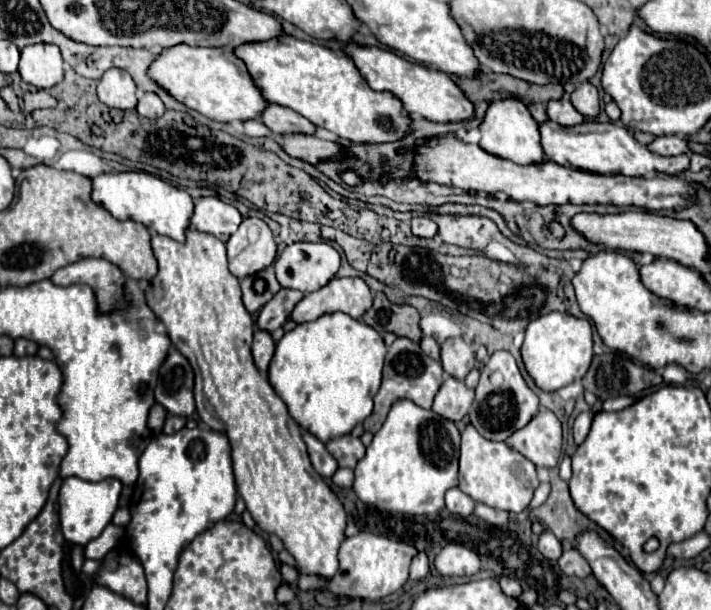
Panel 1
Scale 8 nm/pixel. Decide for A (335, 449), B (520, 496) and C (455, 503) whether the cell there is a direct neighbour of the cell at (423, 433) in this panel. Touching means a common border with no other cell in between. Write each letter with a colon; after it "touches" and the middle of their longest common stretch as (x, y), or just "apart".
A: touches (360, 458)
B: touches (458, 459)
C: touches (444, 496)

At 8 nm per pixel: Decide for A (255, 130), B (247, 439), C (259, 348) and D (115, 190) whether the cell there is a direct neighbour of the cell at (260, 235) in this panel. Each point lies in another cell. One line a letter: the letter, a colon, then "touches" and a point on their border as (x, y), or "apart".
A: apart
B: touches (228, 263)
C: apart
D: apart

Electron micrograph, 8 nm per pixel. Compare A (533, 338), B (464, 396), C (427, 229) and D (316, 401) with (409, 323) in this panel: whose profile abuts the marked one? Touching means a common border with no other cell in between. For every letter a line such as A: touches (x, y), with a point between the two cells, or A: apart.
A: apart
B: apart
C: apart
D: touches (372, 327)

